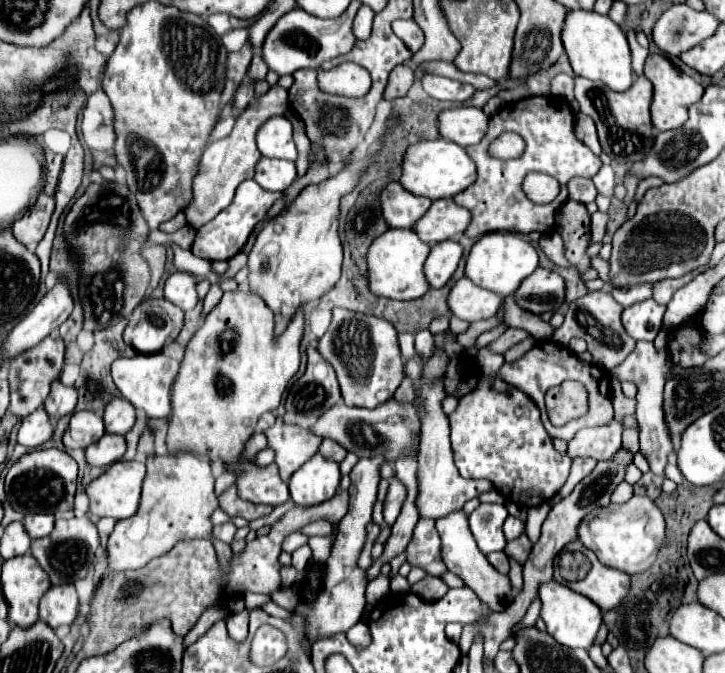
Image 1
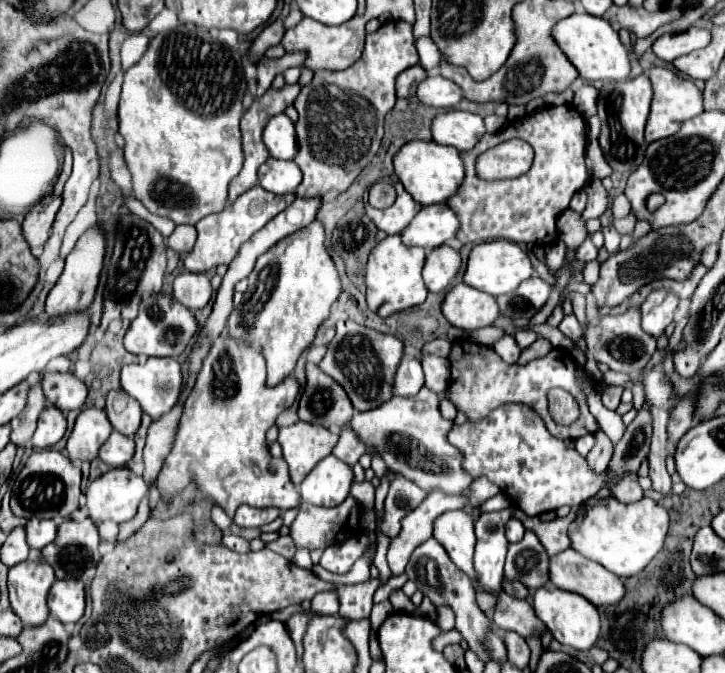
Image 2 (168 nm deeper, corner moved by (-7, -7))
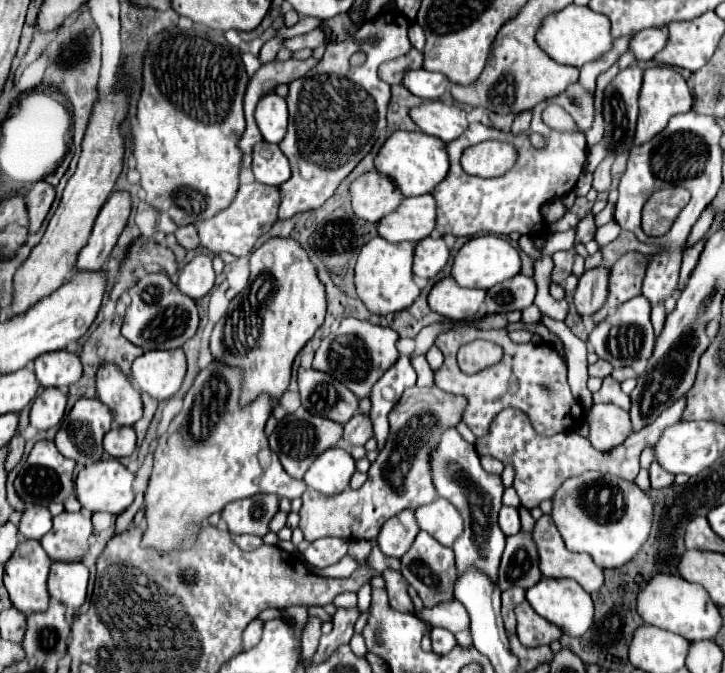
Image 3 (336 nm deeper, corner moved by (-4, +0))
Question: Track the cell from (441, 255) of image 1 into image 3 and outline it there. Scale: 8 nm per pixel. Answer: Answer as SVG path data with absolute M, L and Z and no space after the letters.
M425 237L415 245L415 261L413 273L423 279L435 277L449 261L449 247L443 237Z

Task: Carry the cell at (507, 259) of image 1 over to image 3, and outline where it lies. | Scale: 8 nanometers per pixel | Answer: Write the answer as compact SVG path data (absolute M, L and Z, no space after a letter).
M481 235L475 239L469 239L457 253L453 261L453 271L451 277L463 285L463 287L479 287L479 289L489 289L521 271L521 257L515 247L505 237L499 235Z

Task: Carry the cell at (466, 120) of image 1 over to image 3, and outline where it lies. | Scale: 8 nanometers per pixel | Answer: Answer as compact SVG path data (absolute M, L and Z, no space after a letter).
M427 101L409 111L411 119L423 133L439 137L445 143L451 143L463 131L467 131L469 121L467 113L457 105L447 105L441 101Z

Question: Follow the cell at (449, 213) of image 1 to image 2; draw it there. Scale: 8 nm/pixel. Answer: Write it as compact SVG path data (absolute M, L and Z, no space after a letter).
M446 204L424 206L416 218L400 232L402 244L422 246L426 250L438 248L446 240L454 238L458 230L458 218Z

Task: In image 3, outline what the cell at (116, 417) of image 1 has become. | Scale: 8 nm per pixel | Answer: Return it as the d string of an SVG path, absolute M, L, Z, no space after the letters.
M107 363L97 371L97 397L101 397L101 401L111 409L113 423L117 427L133 425L137 419L141 419L141 395L129 383L127 375L113 363Z

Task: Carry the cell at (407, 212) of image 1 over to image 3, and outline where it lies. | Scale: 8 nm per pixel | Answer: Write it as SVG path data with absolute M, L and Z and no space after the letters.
M369 171L351 185L353 211L369 223L379 223L389 211L395 211L401 205L401 199L405 197L395 181L379 171Z

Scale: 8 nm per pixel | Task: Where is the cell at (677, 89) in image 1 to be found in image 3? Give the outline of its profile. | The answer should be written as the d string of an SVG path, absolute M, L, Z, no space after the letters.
M657 65L657 67L649 67L645 71L643 77L643 87L641 87L641 95L639 95L639 121L637 121L637 133L635 133L635 143L647 143L649 139L653 139L657 133L661 133L669 119L673 115L679 113L687 113L693 109L693 95L687 87L687 81L673 69L667 65Z

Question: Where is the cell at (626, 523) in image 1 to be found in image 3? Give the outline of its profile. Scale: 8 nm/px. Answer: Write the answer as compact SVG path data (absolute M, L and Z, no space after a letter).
M587 471L563 483L553 497L551 517L569 551L589 553L599 567L607 569L629 563L647 543L653 525L653 503L651 497L631 481Z

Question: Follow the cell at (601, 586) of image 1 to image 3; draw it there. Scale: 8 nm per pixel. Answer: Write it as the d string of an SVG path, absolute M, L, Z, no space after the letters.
M543 515L537 521L533 539L539 549L539 567L543 577L575 579L587 593L595 593L603 587L603 569L593 563L591 555L567 551L551 515Z

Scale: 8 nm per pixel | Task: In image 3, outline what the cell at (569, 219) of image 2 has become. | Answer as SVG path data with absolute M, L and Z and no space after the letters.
M555 199L555 201L551 201L551 203L547 203L545 207L543 207L543 217L545 217L545 221L547 223L555 223L557 219L561 219L563 215L565 215L565 205L561 203L561 199Z

